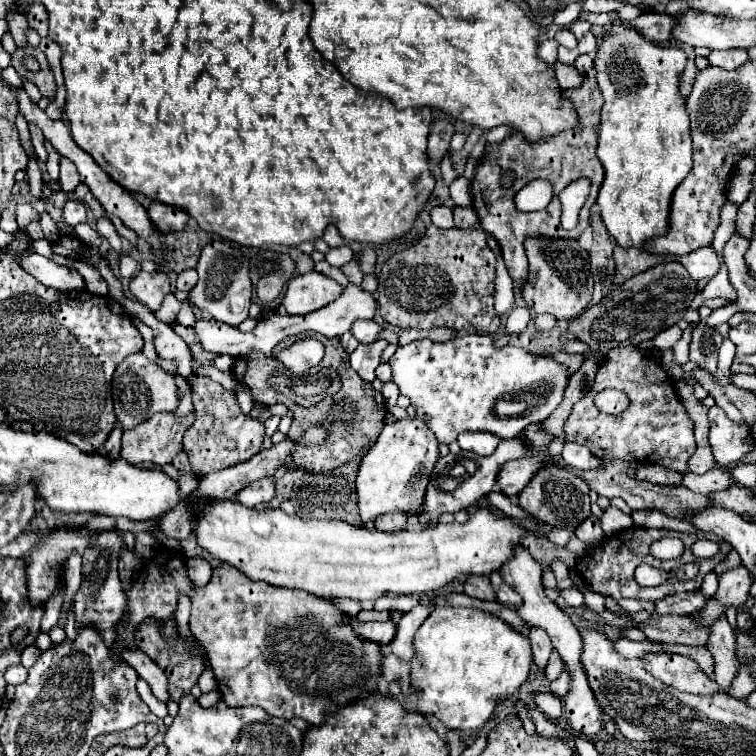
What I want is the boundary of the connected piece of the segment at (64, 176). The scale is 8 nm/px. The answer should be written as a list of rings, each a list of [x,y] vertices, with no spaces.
[[[61,158],[61,176],[59,186],[63,192],[73,192],[79,184],[79,172],[75,170],[75,164],[69,158]]]

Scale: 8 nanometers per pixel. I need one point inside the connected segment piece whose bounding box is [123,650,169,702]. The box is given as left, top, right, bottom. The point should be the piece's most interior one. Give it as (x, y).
(145, 667)

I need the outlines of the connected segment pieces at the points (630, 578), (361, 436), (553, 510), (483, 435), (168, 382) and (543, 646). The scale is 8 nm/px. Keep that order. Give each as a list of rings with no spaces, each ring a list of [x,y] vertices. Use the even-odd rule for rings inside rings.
[[[631,526],[631,528],[627,528],[627,530],[613,532],[613,534],[605,536],[599,544],[595,544],[593,548],[589,548],[587,554],[585,554],[583,558],[579,558],[579,562],[577,562],[577,574],[581,576],[581,580],[587,584],[587,588],[589,588],[591,592],[603,594],[605,598],[609,596],[609,598],[613,598],[613,600],[619,600],[619,598],[639,598],[639,600],[657,602],[657,600],[661,600],[661,598],[665,598],[665,596],[671,596],[671,594],[693,592],[693,590],[699,590],[699,588],[701,588],[701,582],[703,582],[705,574],[711,572],[719,562],[723,562],[723,560],[729,556],[729,552],[733,550],[733,546],[731,546],[729,542],[725,542],[723,538],[719,538],[719,536],[715,536],[715,534],[703,534],[703,538],[717,542],[717,544],[721,546],[721,552],[719,552],[715,558],[699,560],[699,558],[695,558],[695,556],[691,554],[691,544],[693,544],[695,540],[699,540],[699,538],[701,538],[699,534],[681,534],[681,532],[673,532],[673,530],[669,532],[669,530],[655,530],[655,528],[637,528],[637,526]],[[663,536],[681,538],[683,544],[685,544],[685,552],[683,552],[679,558],[675,558],[675,560],[657,560],[657,558],[653,558],[653,556],[649,554],[649,546],[651,546],[655,540],[663,538]],[[641,562],[645,562],[645,564],[649,564],[649,566],[653,566],[653,568],[665,570],[665,572],[679,570],[681,566],[693,562],[693,564],[699,564],[699,574],[697,574],[697,578],[693,578],[693,580],[669,578],[669,580],[667,580],[665,584],[661,584],[661,586],[645,588],[645,586],[639,586],[637,580],[635,580],[635,576],[633,576],[635,568],[637,568]]]
[[[313,333],[312,336],[325,346],[325,356],[321,360],[321,366],[331,366],[341,374],[341,390],[337,392],[335,400],[321,400],[321,404],[315,404],[309,408],[289,402],[289,410],[293,410],[295,416],[293,416],[293,424],[287,438],[297,442],[297,438],[301,438],[309,430],[309,426],[327,426],[329,436],[327,436],[327,442],[323,442],[323,446],[295,446],[293,450],[293,458],[297,466],[311,472],[321,472],[323,468],[333,470],[347,464],[359,452],[367,450],[373,442],[377,442],[377,436],[385,420],[385,404],[383,406],[377,404],[377,392],[371,388],[371,384],[367,390],[367,382],[351,368],[349,356],[343,350],[339,338],[325,338],[319,333]]]
[[[545,466],[519,494],[519,506],[547,526],[575,530],[585,520],[585,482],[563,468]]]
[[[463,432],[457,438],[461,450],[479,454],[479,456],[489,456],[495,452],[499,438],[495,434],[487,434],[487,432]]]
[[[131,354],[115,370],[113,404],[115,404],[115,414],[119,424],[123,426],[123,430],[129,430],[139,422],[145,422],[147,418],[151,418],[151,414],[175,412],[179,406],[179,388],[173,376],[169,376],[157,364],[149,362],[143,354]]]
[[[531,628],[529,638],[531,638],[531,646],[533,646],[533,662],[545,674],[547,660],[549,660],[549,654],[553,650],[551,640],[547,638],[547,632],[541,630],[541,628]]]

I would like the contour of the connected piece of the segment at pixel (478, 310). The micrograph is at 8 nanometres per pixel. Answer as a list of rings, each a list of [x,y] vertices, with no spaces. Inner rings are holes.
[[[429,226],[425,236],[413,244],[395,252],[379,272],[379,288],[377,288],[377,302],[379,312],[391,326],[397,328],[451,328],[451,330],[471,330],[493,334],[501,320],[493,308],[493,288],[495,288],[495,254],[487,246],[489,234],[481,228],[469,230],[441,230],[437,226]]]

